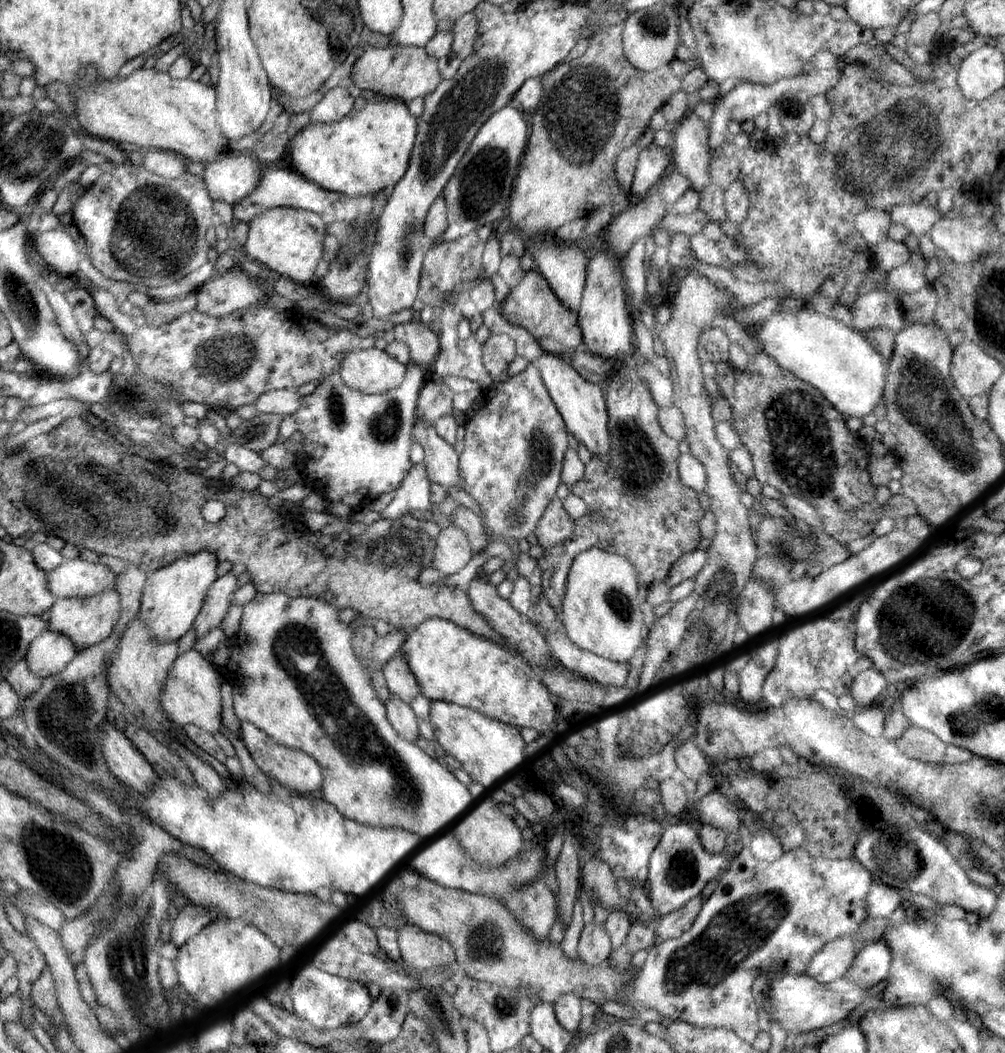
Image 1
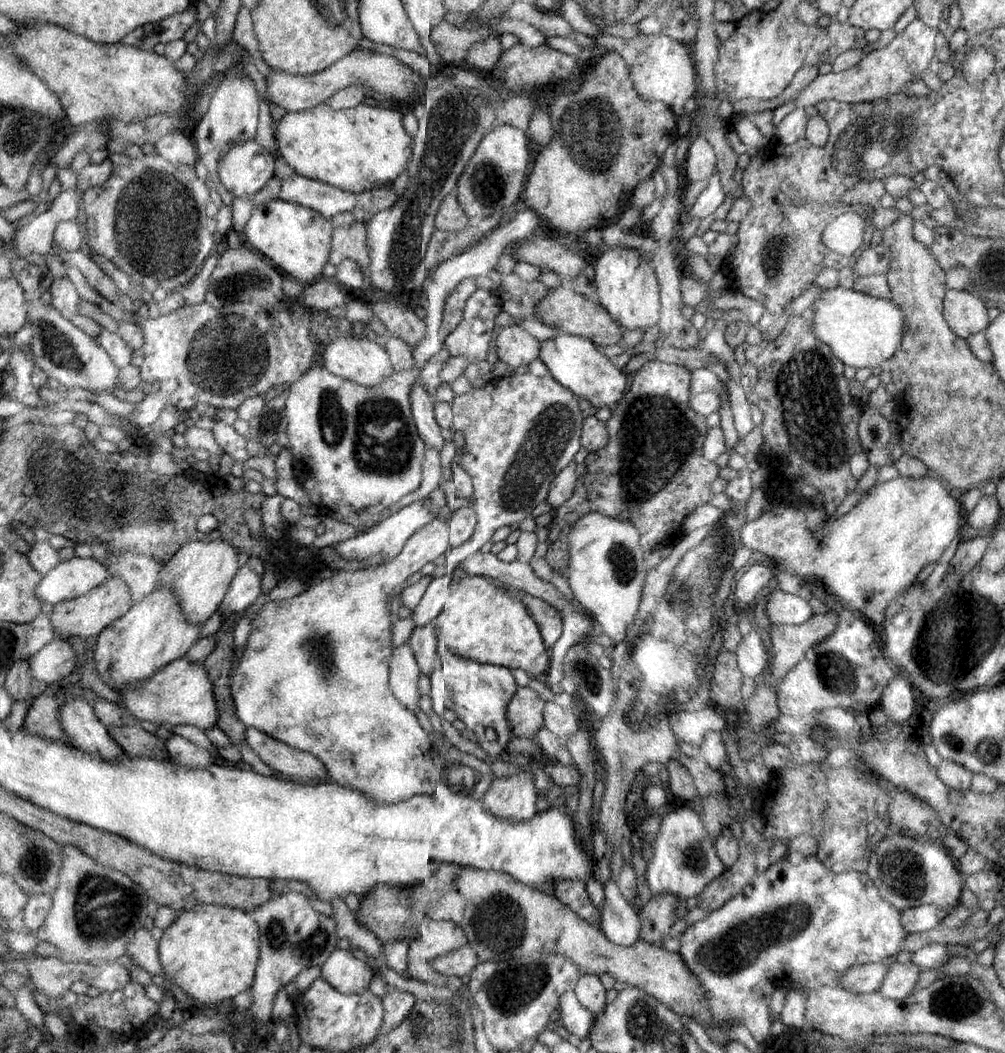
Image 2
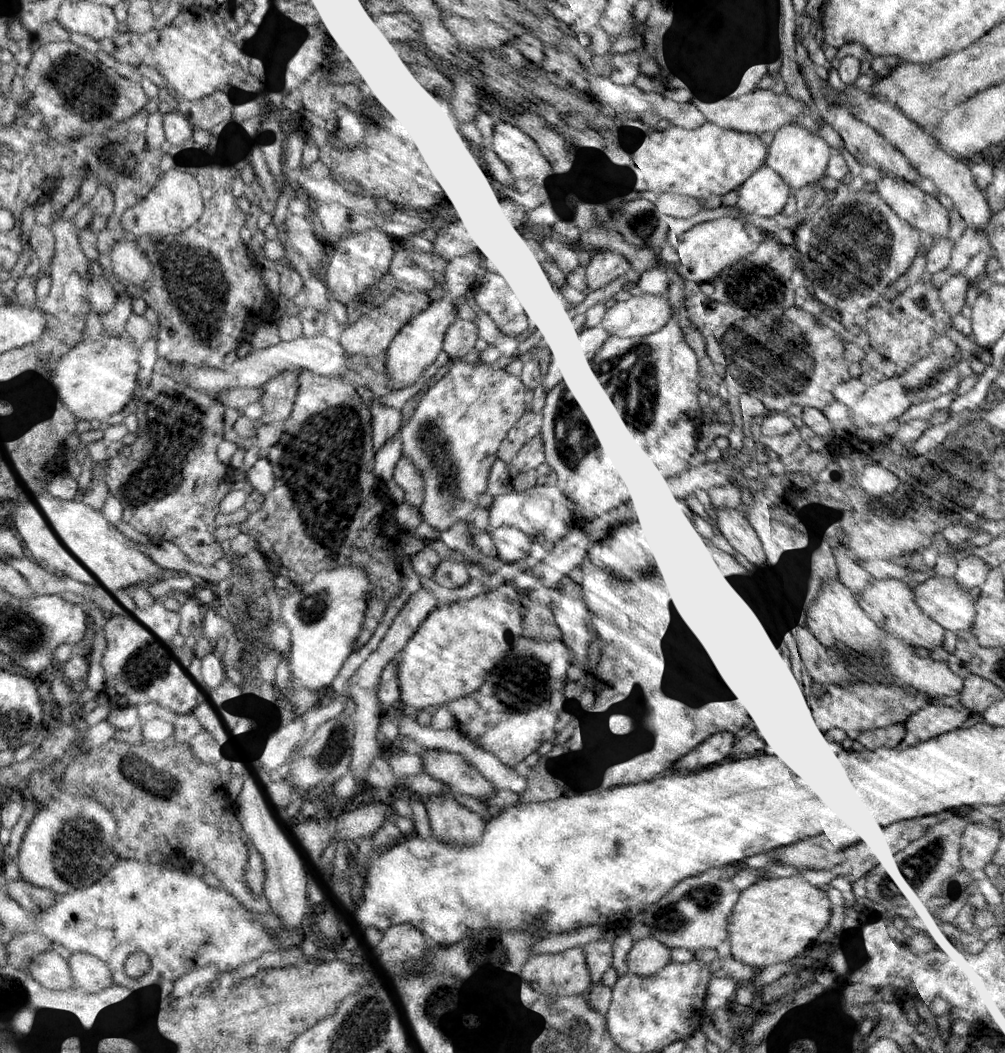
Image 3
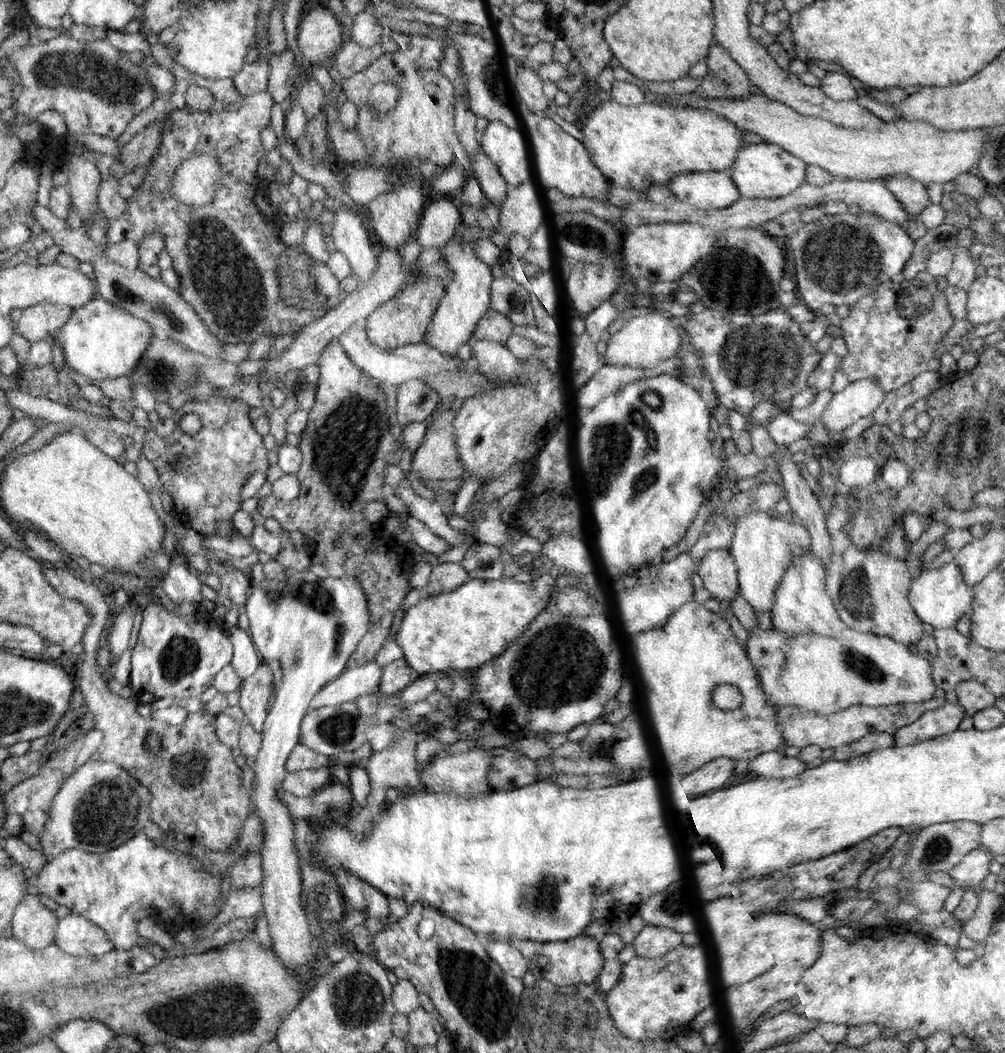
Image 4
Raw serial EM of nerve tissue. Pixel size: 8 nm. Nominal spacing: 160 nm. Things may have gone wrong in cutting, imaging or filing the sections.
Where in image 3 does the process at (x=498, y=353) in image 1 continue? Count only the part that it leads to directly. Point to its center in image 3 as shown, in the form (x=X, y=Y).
(x=460, y=339)

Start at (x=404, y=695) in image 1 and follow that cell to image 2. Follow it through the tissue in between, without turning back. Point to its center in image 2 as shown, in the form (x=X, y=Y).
(x=424, y=639)

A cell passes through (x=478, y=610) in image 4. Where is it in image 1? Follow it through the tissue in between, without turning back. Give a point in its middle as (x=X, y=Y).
(x=452, y=664)

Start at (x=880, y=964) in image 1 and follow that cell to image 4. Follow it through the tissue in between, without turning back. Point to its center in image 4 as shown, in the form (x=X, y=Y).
(x=32, y=925)

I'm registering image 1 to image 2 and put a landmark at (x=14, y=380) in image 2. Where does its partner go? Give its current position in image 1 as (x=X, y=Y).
(x=0, y=378)

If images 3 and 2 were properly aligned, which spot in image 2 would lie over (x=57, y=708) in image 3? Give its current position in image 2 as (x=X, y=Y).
(x=922, y=723)

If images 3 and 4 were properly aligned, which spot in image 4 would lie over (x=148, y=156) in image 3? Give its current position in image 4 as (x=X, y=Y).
(x=180, y=137)

